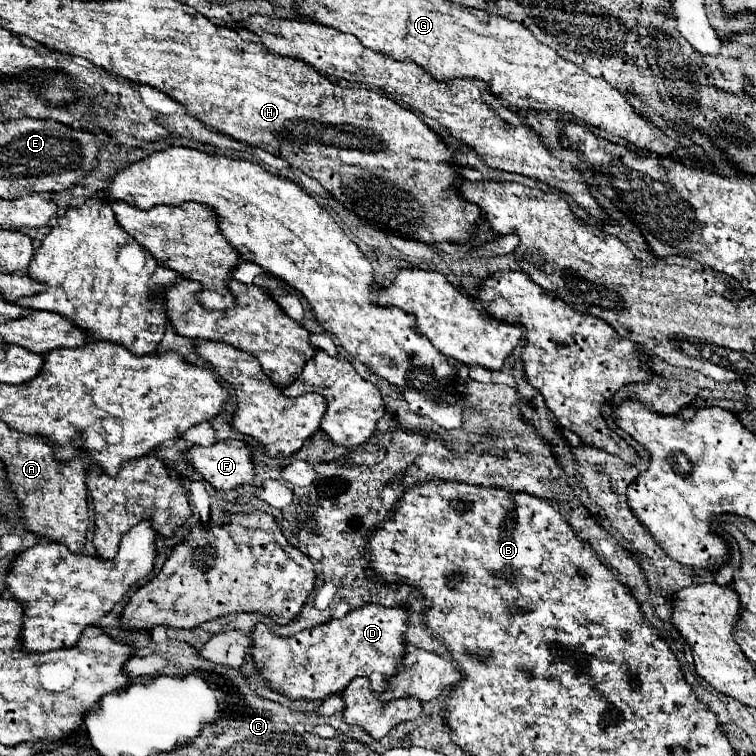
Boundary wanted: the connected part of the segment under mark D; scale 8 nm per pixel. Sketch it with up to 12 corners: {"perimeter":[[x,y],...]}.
{"perimeter":[[365,605],[293,637],[257,623],[255,669],[289,699],[367,677],[405,657],[405,609]]}

